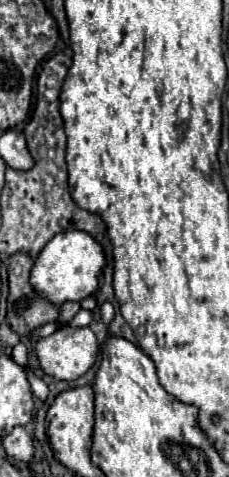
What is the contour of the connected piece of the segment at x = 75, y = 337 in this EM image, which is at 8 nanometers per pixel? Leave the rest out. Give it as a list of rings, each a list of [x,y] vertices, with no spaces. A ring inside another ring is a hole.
[[[60,327],[36,345],[40,369],[58,381],[76,381],[96,361],[98,341],[90,327]]]

